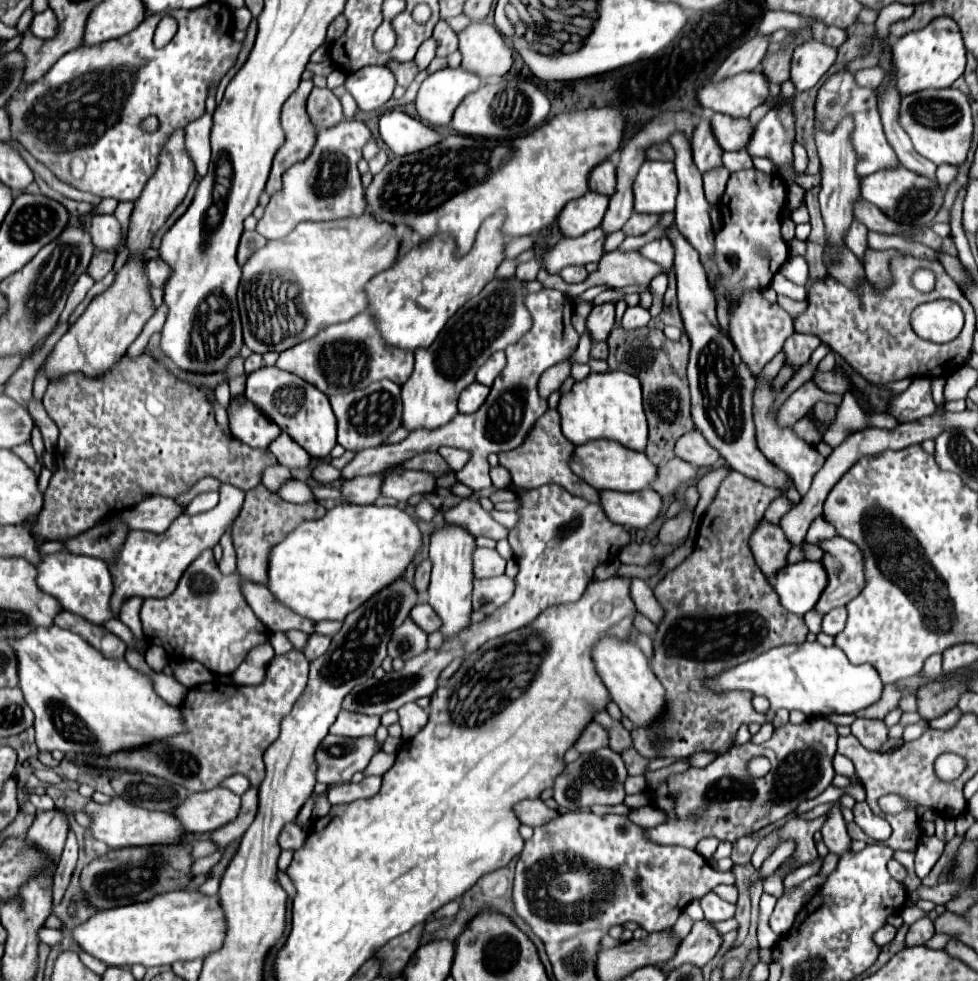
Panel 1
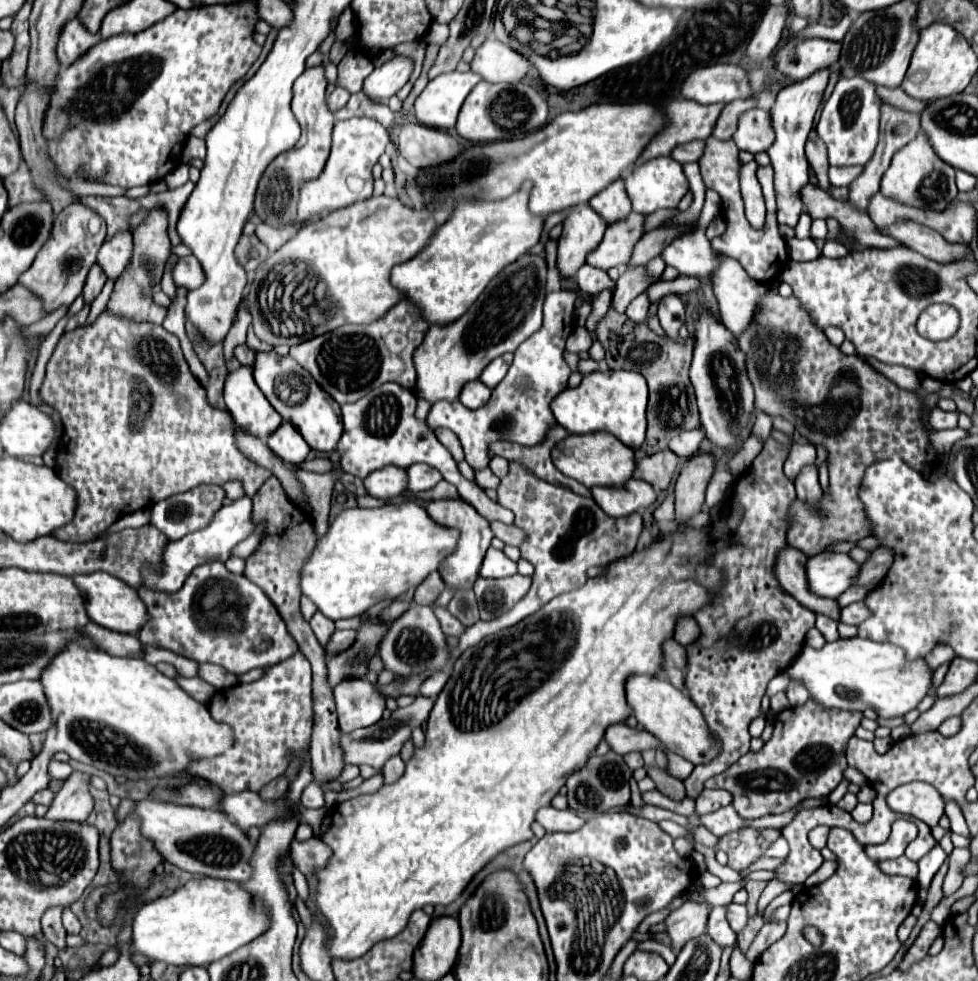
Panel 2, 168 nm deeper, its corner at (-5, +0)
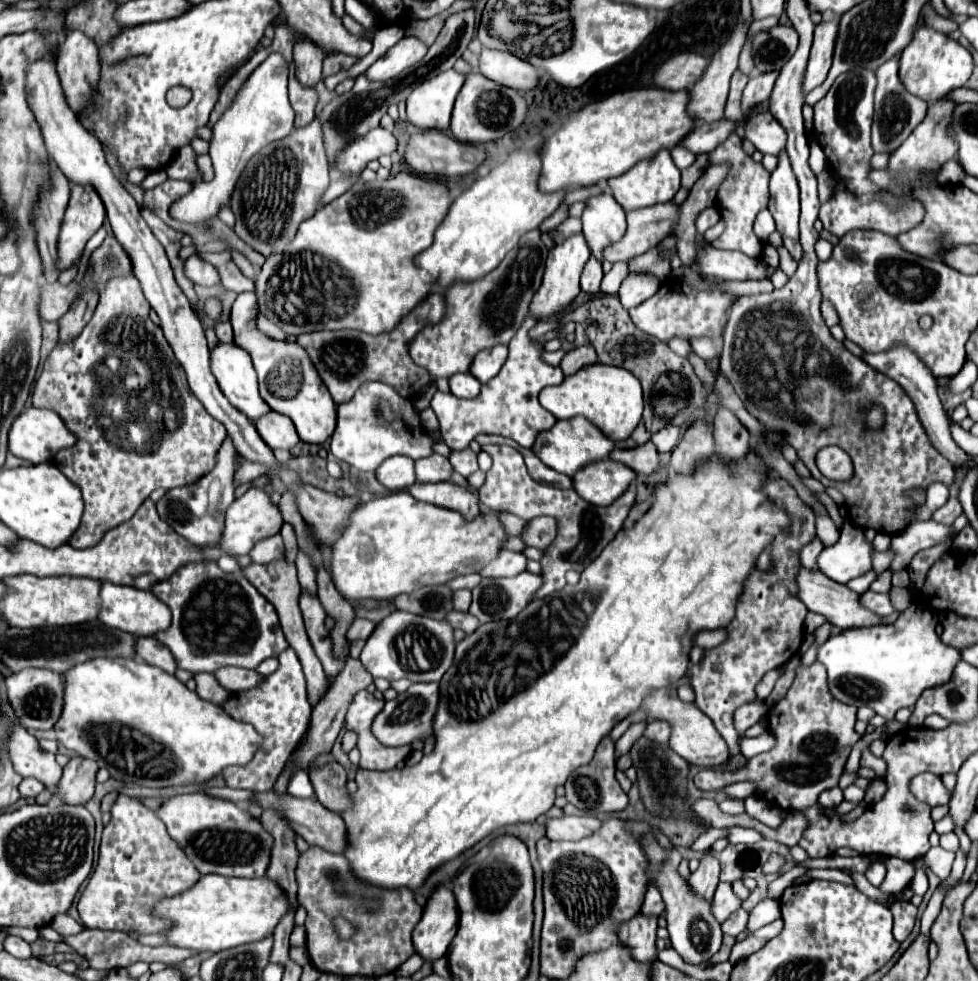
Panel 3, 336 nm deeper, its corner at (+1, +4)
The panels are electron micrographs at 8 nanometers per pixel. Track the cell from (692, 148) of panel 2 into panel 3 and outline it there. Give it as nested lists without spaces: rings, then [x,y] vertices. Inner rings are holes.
[[[723,117],[715,123],[703,123],[697,125],[683,141],[681,145],[687,147],[689,151],[693,151],[695,155],[699,153],[711,153],[719,143],[723,143],[723,139],[727,139],[727,135],[731,135],[731,131],[737,129],[737,123]]]

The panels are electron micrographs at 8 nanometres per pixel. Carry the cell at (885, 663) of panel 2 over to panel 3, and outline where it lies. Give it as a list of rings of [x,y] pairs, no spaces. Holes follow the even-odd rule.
[[[911,603],[909,609],[905,609],[891,625],[859,627],[859,629],[845,629],[841,633],[833,633],[817,653],[819,663],[827,667],[831,695],[835,695],[835,699],[847,705],[867,705],[875,709],[877,715],[883,715],[887,721],[893,721],[895,711],[901,707],[913,709],[925,689],[951,681],[953,669],[961,661],[959,649],[945,645],[935,633],[937,623],[938,617],[933,610],[921,603]]]

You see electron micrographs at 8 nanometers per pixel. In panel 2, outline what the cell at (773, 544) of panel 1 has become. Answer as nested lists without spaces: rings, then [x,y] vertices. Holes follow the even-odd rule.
[[[785,545],[777,553],[777,561],[773,565],[773,573],[781,587],[795,597],[801,605],[809,607],[815,613],[825,613],[833,619],[839,619],[839,609],[833,599],[823,599],[817,595],[811,595],[807,591],[807,581],[805,581],[805,563],[807,555],[803,551],[797,551],[791,545]]]

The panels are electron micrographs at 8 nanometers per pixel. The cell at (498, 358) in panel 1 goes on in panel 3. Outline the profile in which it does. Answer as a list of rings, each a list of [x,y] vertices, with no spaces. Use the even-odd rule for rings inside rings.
[[[495,345],[495,347],[483,349],[479,355],[475,355],[475,361],[471,363],[469,373],[477,377],[479,383],[487,383],[499,373],[505,359],[507,359],[507,345]]]

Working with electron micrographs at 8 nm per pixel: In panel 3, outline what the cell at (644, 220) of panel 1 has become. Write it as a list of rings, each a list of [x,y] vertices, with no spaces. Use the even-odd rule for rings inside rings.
[[[677,145],[675,149],[671,149],[671,157],[673,157],[673,161],[675,161],[675,165],[679,169],[685,169],[685,167],[689,167],[695,161],[695,155],[691,155],[689,151],[685,151],[685,147],[681,147],[681,145]]]

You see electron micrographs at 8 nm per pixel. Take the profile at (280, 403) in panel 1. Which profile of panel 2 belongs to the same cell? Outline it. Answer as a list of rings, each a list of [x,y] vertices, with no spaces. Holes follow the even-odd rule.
[[[257,353],[255,365],[253,365],[253,377],[259,389],[265,393],[267,401],[273,405],[273,409],[283,417],[283,421],[291,423],[299,429],[299,433],[305,437],[311,449],[331,453],[335,451],[341,433],[343,433],[343,421],[341,421],[341,409],[335,399],[331,399],[305,371],[299,363],[293,363],[293,359],[279,357],[277,353]]]

